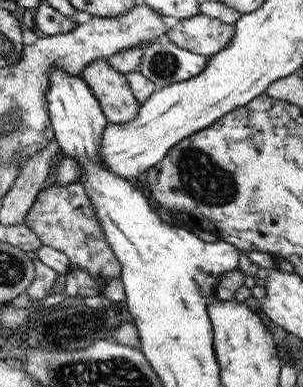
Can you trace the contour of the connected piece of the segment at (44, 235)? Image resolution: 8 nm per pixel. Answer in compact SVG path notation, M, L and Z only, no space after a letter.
M73 182L67 186L59 184L41 190L27 212L24 222L37 233L41 244L53 246L64 252L73 267L79 266L99 283L109 277L120 277L121 263L107 242L106 231L96 217L90 195L87 194L82 182Z

